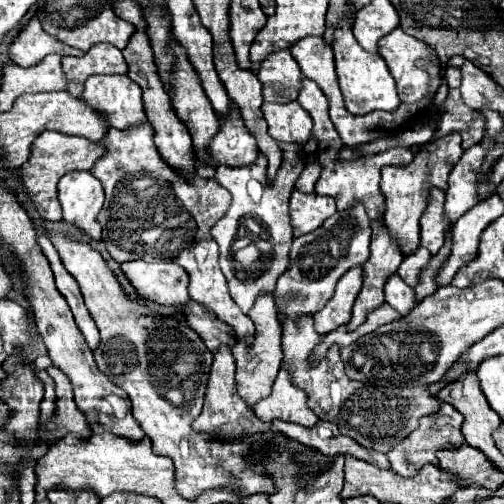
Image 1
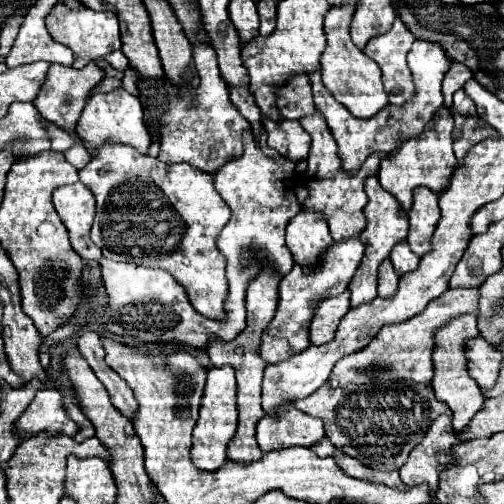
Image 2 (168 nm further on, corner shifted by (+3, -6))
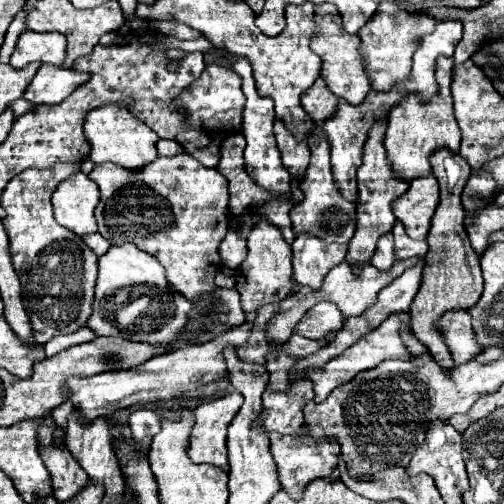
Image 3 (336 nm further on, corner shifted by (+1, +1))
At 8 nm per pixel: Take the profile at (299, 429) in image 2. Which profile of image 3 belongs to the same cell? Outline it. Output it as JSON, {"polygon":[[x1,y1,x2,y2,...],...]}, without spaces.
{"polygon":[[276,432,270,434,270,450,272,450,272,456,278,466,282,488,284,488,284,492,288,492,288,496,294,496,294,500,298,500,298,496,302,496,302,488,306,488,306,484,310,480,328,478,330,472,336,470,338,458,340,458,340,446,330,444,330,442,332,440,318,444,312,436,298,438,298,436,282,436]]}

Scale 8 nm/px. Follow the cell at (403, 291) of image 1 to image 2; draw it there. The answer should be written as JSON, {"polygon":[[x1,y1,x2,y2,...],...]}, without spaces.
{"polygon":[[386,259,382,265,380,265,380,271,378,271,378,297,382,299,390,299,396,289,398,289,398,277,394,273,394,267,390,263,390,259]]}

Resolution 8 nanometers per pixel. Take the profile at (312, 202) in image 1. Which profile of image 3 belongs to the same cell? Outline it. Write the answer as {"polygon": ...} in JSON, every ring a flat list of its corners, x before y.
{"polygon":[[300,234,294,244,294,280,300,286,320,288,324,276,346,258,346,244,326,244,312,234]]}

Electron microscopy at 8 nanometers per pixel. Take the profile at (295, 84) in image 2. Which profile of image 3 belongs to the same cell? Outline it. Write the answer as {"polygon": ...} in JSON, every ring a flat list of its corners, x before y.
{"polygon":[[318,78,304,94,302,94,302,108,312,116,316,124,326,122,334,116,338,108,338,98,326,90,326,84,322,78]]}

